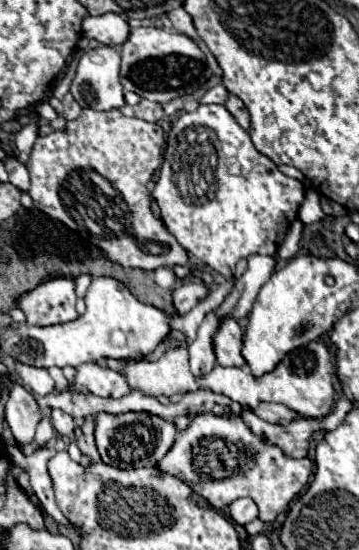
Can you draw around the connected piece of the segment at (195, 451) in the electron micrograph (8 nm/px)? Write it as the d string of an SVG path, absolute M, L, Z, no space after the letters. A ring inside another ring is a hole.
M214 413L196 415L192 423L184 431L180 431L172 449L164 455L158 467L166 473L182 477L186 483L190 483L194 493L208 499L216 509L224 509L240 497L254 499L260 509L260 521L274 521L276 515L282 513L290 505L290 501L306 487L312 473L310 459L294 459L284 455L278 445L268 443L268 439L262 435L254 435L242 417L218 417ZM222 441L236 445L236 449L250 459L246 459L244 465L238 463L230 469L230 459L226 461L228 455L222 453Z

